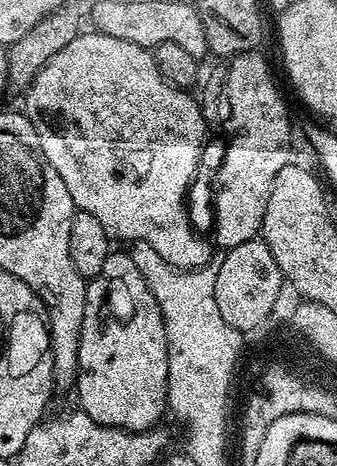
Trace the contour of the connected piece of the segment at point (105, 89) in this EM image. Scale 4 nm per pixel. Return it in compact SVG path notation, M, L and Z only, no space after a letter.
M98 31L90 32L80 32L79 37L73 39L73 43L69 43L69 47L61 47L61 51L57 51L57 55L49 59L47 66L38 73L25 90L25 96L27 96L25 116L31 120L37 139L41 139L41 151L45 151L45 159L53 163L53 171L61 175L61 183L69 187L69 195L73 199L76 210L96 217L101 227L105 227L108 237L112 239L120 237L121 240L127 241L126 243L136 241L149 243L149 247L153 247L153 251L157 251L157 255L161 255L161 259L165 259L165 263L169 263L175 269L190 271L204 268L210 264L213 247L209 241L207 243L199 237L195 238L186 211L187 201L183 198L191 185L191 180L195 177L195 172L199 169L199 156L203 153L203 136L207 133L207 125L203 122L203 109L190 97L192 94L188 90L179 89L163 78L152 50L142 49L137 43L131 43L120 37L105 35Z

